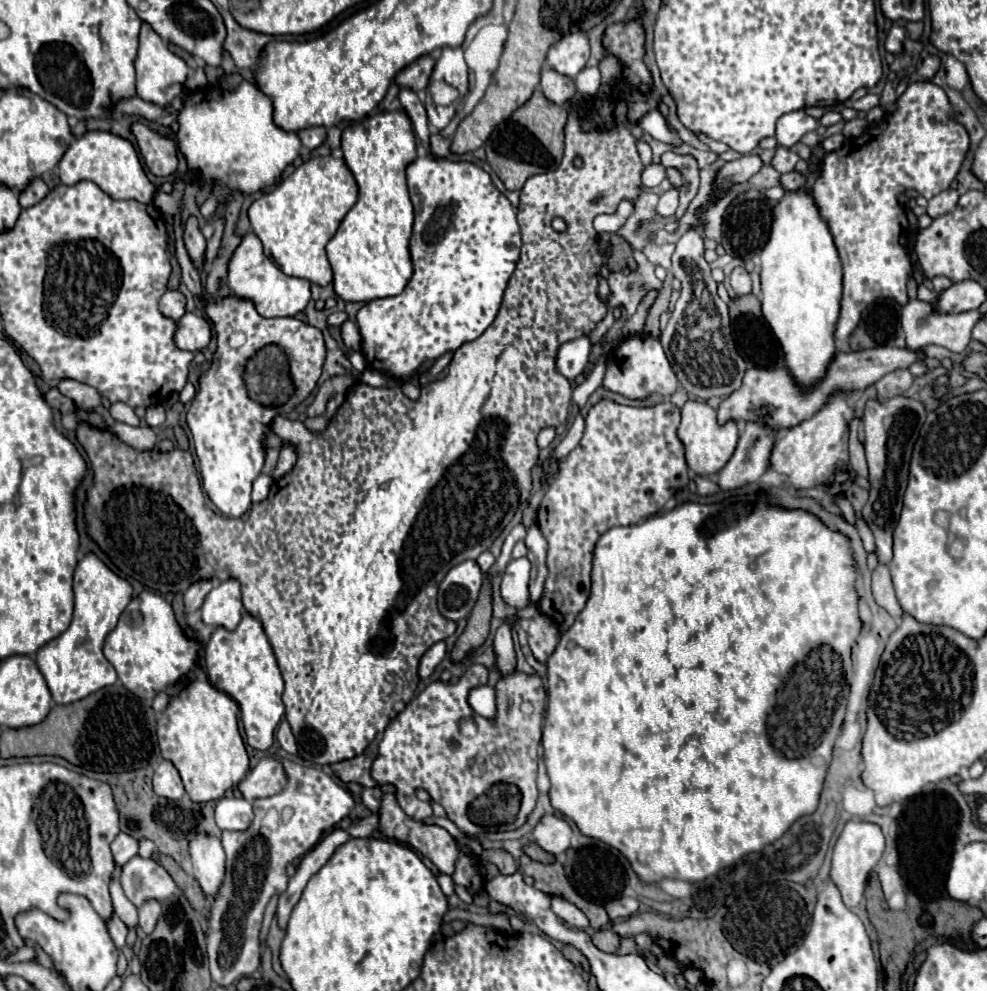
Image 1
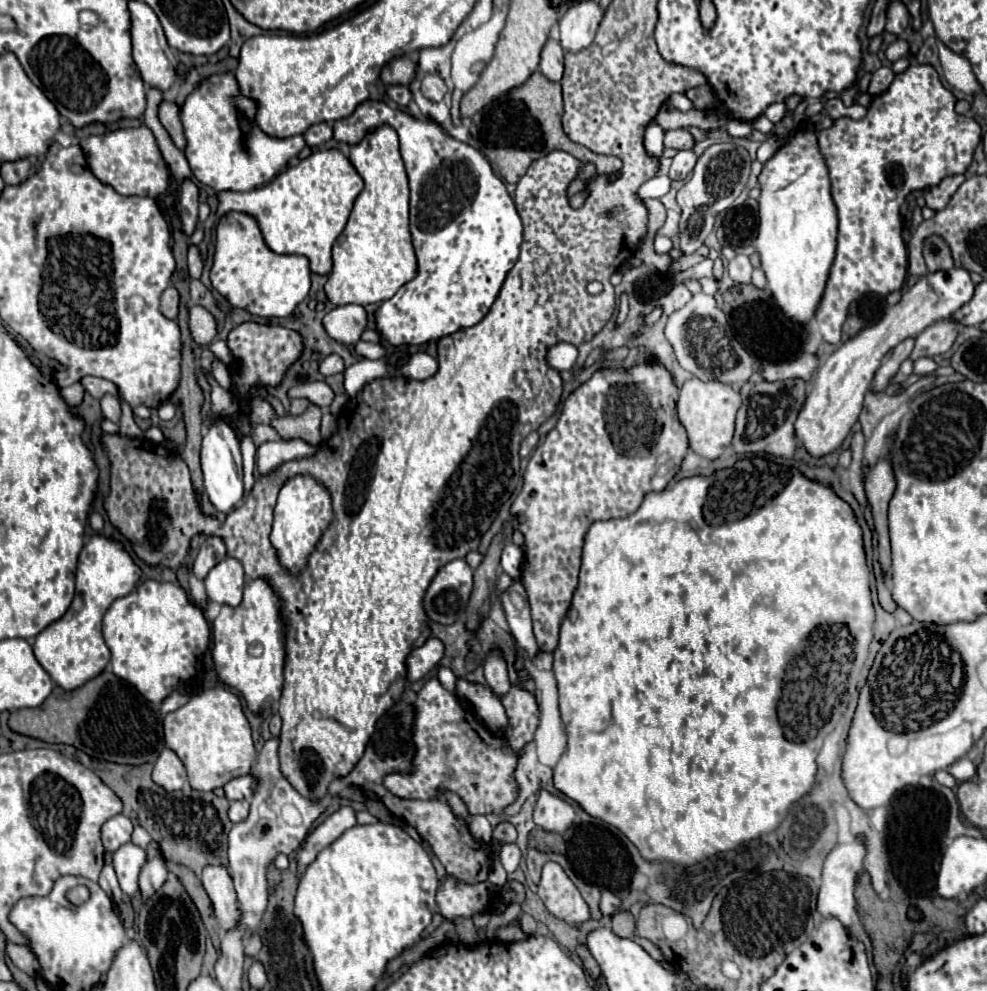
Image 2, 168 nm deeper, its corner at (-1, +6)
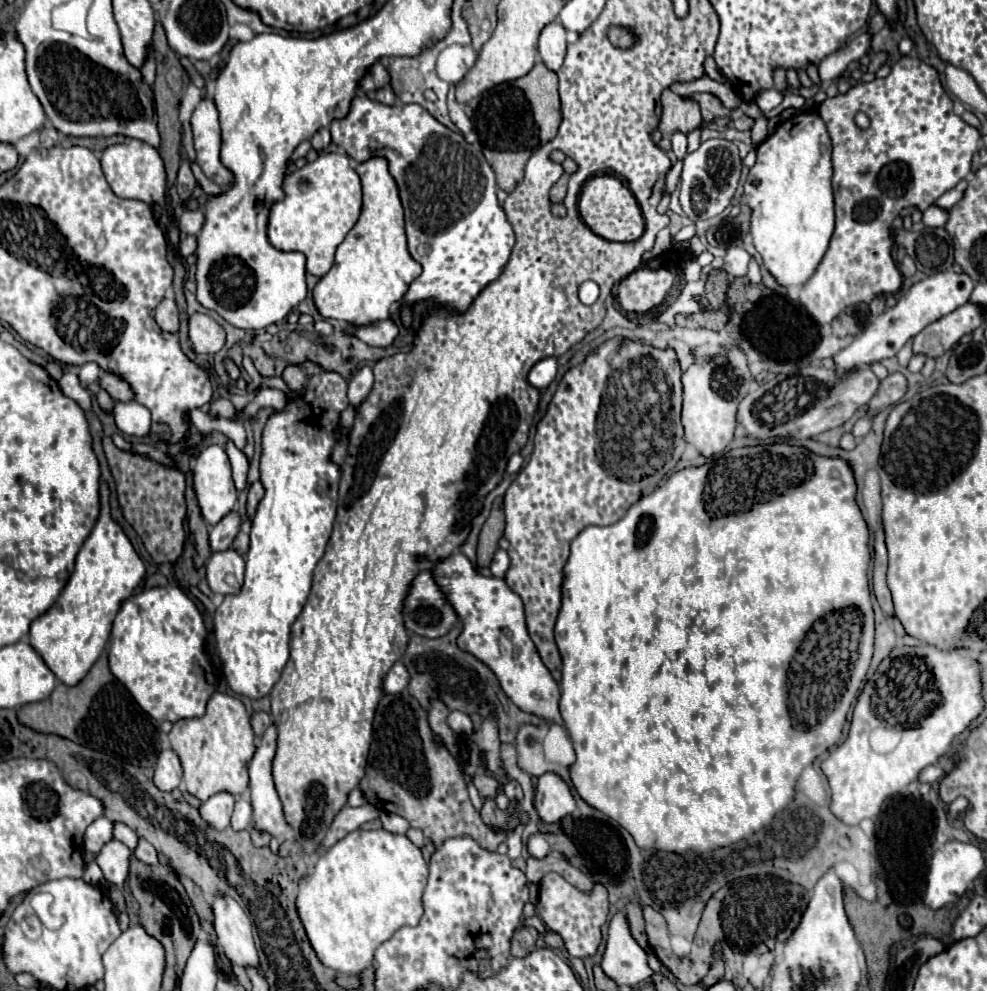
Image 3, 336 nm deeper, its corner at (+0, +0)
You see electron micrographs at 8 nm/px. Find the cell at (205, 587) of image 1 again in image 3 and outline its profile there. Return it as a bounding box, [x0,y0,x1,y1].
[210,513,242,553]

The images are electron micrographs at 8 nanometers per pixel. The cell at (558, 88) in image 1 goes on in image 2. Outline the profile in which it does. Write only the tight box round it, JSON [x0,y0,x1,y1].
[541,35,563,81]

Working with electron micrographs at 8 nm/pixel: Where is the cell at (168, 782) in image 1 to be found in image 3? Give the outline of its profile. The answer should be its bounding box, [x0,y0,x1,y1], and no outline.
[154,749,182,791]

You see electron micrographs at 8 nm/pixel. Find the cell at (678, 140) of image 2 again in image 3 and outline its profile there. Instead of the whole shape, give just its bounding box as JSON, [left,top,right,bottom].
[658,95,702,135]

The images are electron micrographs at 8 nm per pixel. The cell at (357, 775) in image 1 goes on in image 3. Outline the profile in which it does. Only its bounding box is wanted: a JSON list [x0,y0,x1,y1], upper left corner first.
[360,691,506,851]

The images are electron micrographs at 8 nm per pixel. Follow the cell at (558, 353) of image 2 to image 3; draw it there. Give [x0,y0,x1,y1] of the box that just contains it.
[528,357,558,389]

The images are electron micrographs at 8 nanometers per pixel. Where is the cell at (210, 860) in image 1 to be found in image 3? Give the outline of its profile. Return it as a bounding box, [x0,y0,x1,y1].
[212,893,258,967]

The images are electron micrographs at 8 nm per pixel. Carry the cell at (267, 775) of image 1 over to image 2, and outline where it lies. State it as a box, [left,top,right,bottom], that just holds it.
[225,775,253,801]

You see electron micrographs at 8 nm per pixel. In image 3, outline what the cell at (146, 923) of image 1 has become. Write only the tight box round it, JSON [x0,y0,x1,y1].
[134,839,158,865]

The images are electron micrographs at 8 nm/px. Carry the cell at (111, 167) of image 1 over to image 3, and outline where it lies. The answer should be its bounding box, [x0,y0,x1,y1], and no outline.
[100,139,166,205]

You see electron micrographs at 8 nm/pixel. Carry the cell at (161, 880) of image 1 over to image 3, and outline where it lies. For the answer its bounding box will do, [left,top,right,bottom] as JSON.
[96,839,132,889]

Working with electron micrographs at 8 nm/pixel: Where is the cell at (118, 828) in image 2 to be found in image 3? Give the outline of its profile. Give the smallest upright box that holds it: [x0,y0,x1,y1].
[84,817,114,855]

